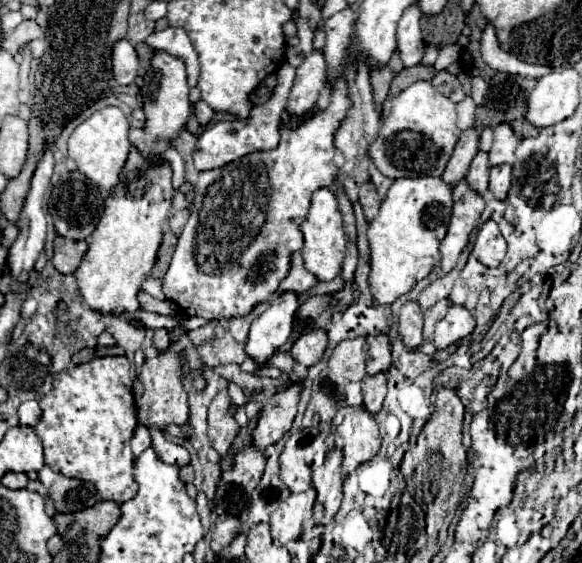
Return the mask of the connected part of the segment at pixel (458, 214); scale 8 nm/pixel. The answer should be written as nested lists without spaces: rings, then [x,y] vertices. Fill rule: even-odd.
[[[460,182],[454,188],[452,218],[450,218],[446,236],[439,247],[444,272],[450,272],[456,266],[456,260],[460,252],[464,250],[464,246],[468,244],[470,232],[474,230],[482,210],[484,210],[482,196],[474,194],[466,182]]]

